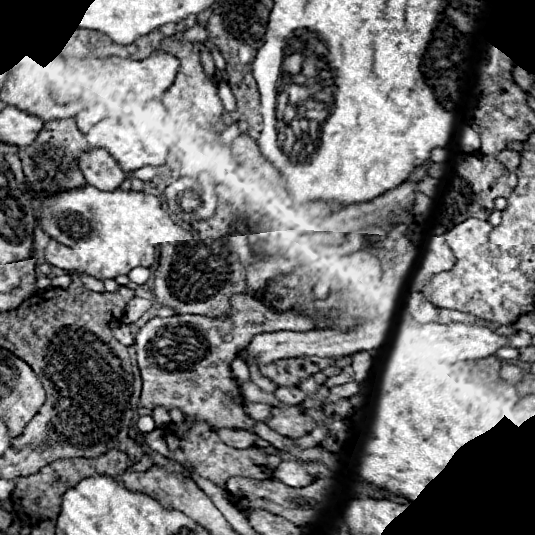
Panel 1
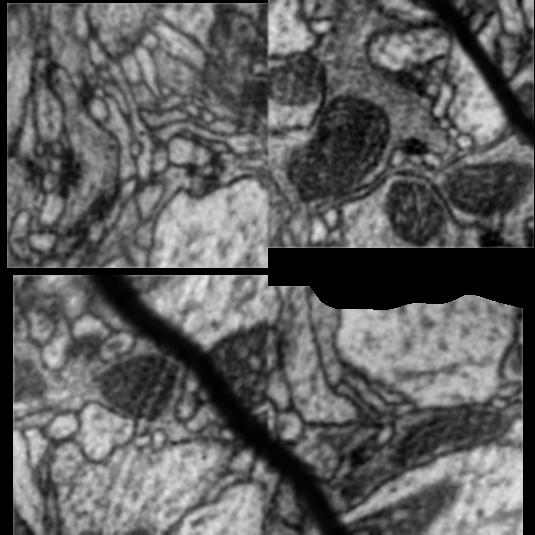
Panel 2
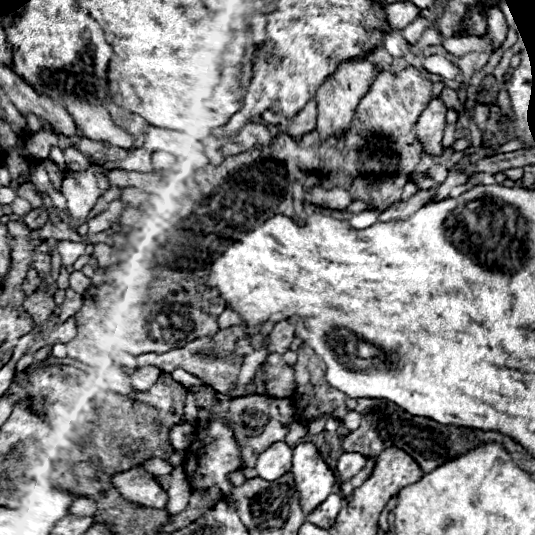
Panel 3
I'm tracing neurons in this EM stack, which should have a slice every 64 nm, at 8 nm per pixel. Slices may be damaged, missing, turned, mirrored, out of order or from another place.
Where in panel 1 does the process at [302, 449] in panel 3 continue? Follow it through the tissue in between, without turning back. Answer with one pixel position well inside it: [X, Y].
[135, 145]

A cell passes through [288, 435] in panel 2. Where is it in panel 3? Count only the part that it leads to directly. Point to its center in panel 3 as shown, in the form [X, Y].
[349, 466]

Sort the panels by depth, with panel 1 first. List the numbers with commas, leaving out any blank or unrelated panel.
1, 2, 3

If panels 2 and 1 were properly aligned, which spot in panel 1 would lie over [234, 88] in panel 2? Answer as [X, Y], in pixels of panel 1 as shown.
[327, 328]

